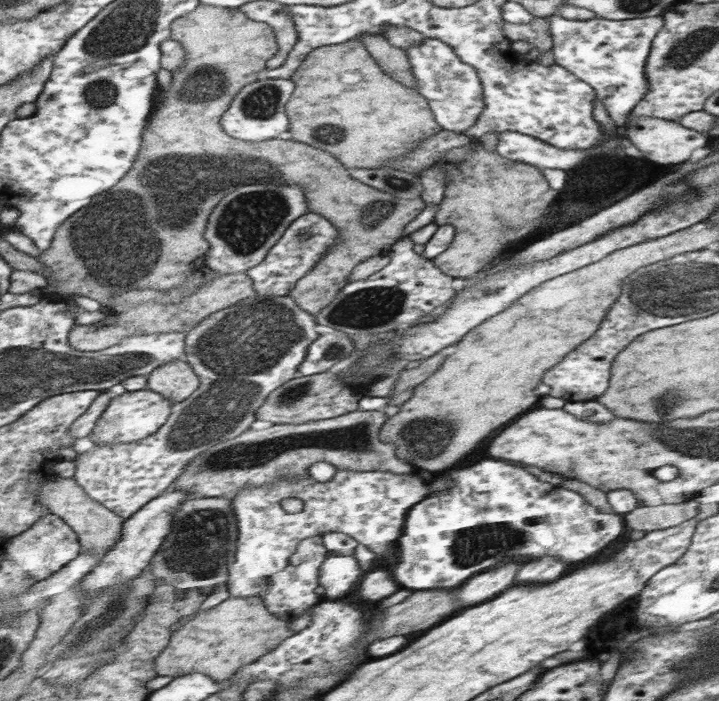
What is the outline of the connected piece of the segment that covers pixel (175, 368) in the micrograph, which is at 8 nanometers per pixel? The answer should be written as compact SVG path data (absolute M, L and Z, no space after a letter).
M182 358L158 366L147 375L147 388L169 397L174 403L189 399L200 385L192 365Z

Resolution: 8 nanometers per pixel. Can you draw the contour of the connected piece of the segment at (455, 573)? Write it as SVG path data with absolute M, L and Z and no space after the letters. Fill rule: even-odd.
M480 460L472 466L466 466L466 468L458 468L458 470L450 470L450 480L454 482L450 488L446 490L440 490L440 492L434 492L430 494L426 500L422 500L422 504L414 506L409 511L408 516L410 520L406 520L404 530L402 532L402 540L398 540L398 546L402 550L398 550L398 564L394 564L394 578L404 586L404 588L410 588L410 590L430 590L430 588L454 588L454 586L462 586L470 576L474 574L480 574L484 572L486 568L492 568L496 566L498 562L512 562L512 560L530 560L530 558L540 558L540 556L556 556L560 560L566 558L568 564L578 564L580 560L590 560L594 558L594 554L602 552L612 540L616 540L620 534L622 534L622 528L624 528L624 522L618 513L604 513L598 510L598 508L590 505L582 495L578 492L560 487L552 486L548 488L548 484L540 482L536 476L528 474L524 466L518 466L518 464L506 464L502 460Z

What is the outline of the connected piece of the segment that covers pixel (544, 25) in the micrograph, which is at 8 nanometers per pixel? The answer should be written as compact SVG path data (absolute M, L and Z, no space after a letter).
M534 17L532 21L522 24L505 22L505 36L511 41L529 42L542 53L552 49L550 23L546 18Z

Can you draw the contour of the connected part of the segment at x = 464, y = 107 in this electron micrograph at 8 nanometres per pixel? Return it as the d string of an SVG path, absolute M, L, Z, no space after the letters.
M424 38L424 41L405 51L412 64L412 76L416 78L417 91L429 100L438 124L444 130L464 135L478 120L485 106L483 88L476 68L462 62L450 45L437 38Z

